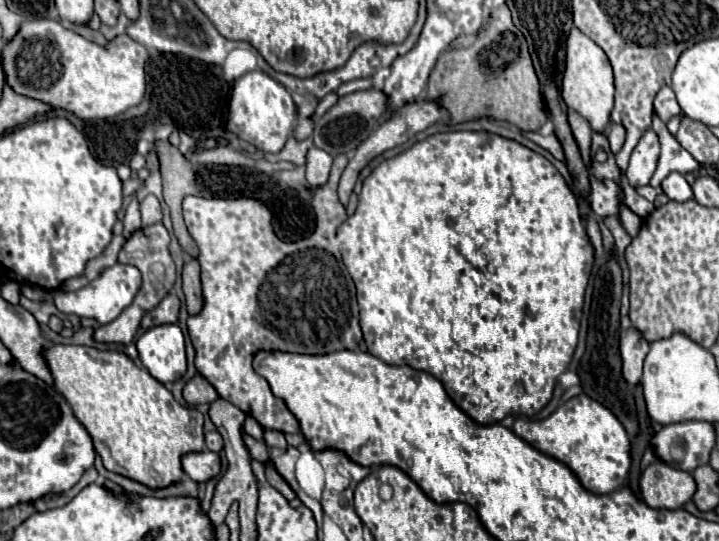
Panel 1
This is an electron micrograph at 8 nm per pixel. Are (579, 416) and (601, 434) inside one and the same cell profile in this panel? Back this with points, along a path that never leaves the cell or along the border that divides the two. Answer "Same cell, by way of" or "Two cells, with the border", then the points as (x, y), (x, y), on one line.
Same cell, by way of (580, 419)

